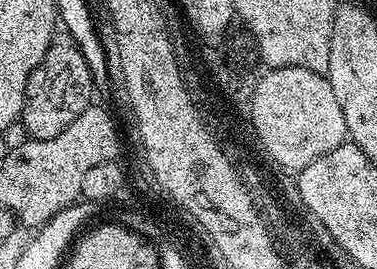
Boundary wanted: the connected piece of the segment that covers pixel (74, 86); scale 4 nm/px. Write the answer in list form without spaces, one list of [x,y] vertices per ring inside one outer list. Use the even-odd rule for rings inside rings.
[[[54,41],[46,49],[42,61],[28,78],[24,94],[24,108],[20,110],[19,122],[24,123],[24,135],[29,139],[58,137],[74,117],[93,106],[94,90],[86,59],[75,43]]]

